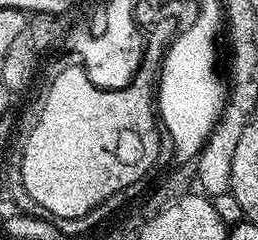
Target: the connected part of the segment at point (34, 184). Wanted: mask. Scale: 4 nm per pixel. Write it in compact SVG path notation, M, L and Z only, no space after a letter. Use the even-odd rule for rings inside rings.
M171 20L161 21L159 28L160 32L152 40L150 37L146 41L139 70L123 89L99 89L87 77L82 66L61 69L52 78L51 85L46 85L48 98L45 99L40 121L24 146L20 178L24 180L30 203L35 208L44 208L43 212L48 217L63 222L78 221L113 194L139 184L142 176L154 166L159 156L161 128L157 123L157 96L153 89L157 84L163 57L176 31Z

